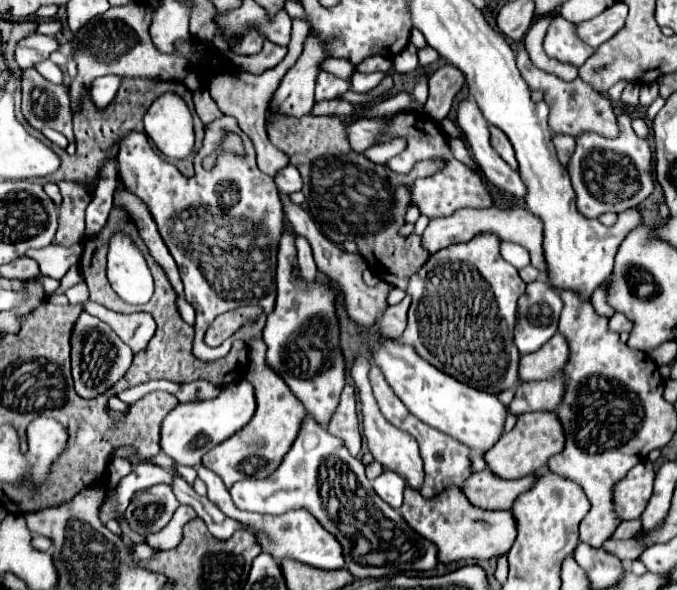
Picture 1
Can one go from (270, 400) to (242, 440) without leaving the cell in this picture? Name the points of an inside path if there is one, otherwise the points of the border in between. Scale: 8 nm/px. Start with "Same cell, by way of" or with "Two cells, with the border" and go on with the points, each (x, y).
Same cell, by way of (268, 426)

